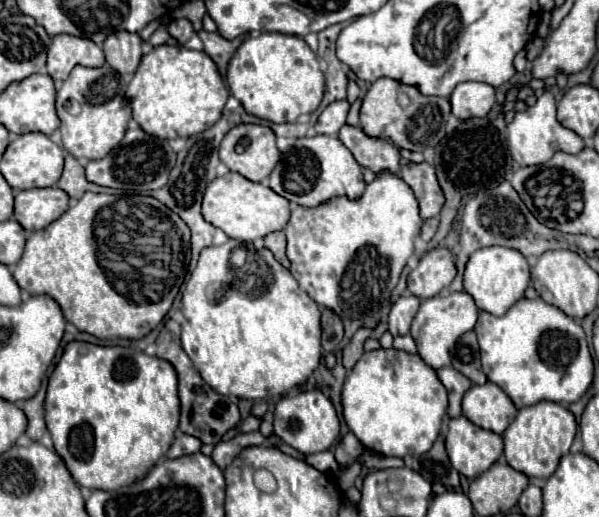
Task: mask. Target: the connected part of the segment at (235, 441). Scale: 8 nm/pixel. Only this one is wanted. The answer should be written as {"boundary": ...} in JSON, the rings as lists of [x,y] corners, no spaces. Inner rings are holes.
{"boundary":[[[248,432],[248,434],[238,434],[234,436],[232,440],[226,440],[226,442],[220,442],[214,446],[214,452],[212,452],[212,460],[220,466],[220,468],[226,468],[230,466],[230,462],[234,462],[234,458],[244,450],[244,448],[250,448],[250,446],[266,446],[268,440],[260,434],[260,432]]]}

